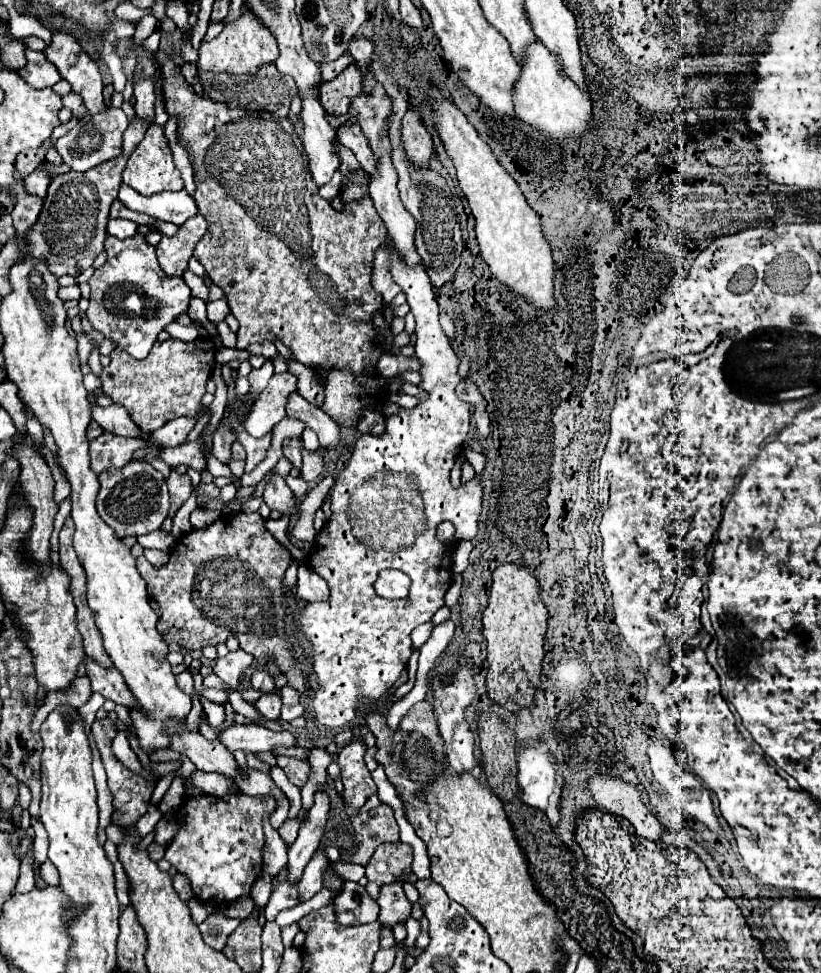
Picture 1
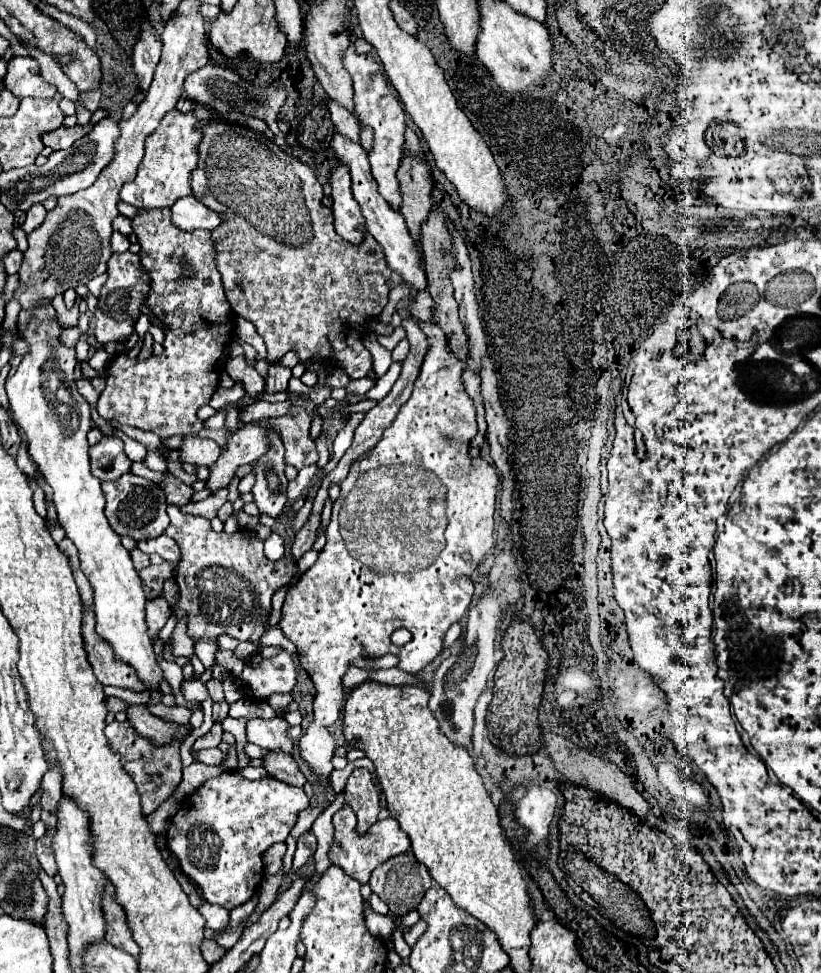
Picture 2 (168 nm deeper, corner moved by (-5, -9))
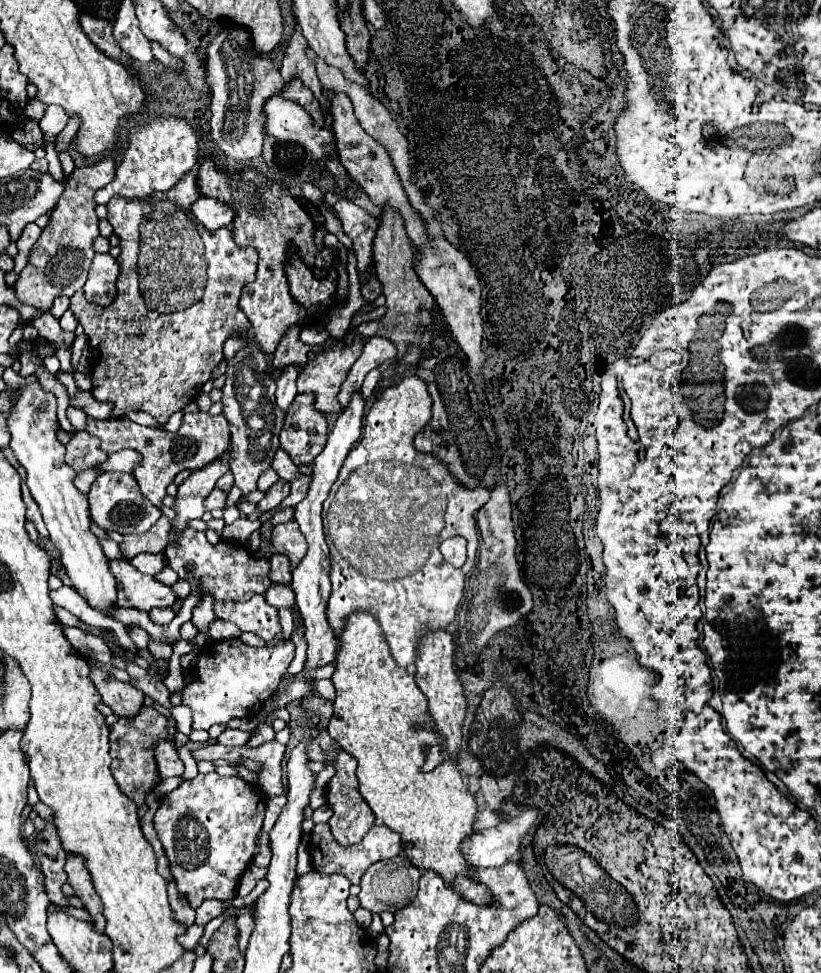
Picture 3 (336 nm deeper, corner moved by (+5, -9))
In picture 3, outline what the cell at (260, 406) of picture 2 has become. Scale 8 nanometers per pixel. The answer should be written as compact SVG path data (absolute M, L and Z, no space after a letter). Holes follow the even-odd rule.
M208 412L184 414L182 426L178 428L178 432L166 432L160 428L140 426L128 418L94 420L88 416L86 432L100 438L100 450L104 452L118 452L118 450L130 448L142 456L142 462L134 466L132 476L136 478L142 494L158 508L162 506L166 488L174 482L178 472L182 470L196 472L212 464L214 460L218 460L224 452L228 452L228 422L224 416L210 416Z

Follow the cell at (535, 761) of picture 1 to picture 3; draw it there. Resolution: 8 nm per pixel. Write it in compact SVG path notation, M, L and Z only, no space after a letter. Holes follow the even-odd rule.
M528 808L524 814L498 824L494 830L476 830L464 838L460 852L472 868L504 866L520 850L524 834L536 824L538 810Z

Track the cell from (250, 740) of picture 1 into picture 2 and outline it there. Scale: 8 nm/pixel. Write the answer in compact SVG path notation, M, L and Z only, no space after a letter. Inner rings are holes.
M210 748L210 750L200 750L198 754L194 754L194 758L202 764L208 764L208 766L218 766L224 762L226 758L226 752L222 752L220 748Z

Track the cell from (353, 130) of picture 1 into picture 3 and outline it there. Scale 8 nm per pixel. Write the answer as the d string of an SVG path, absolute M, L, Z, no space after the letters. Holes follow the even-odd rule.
M296 24L296 30L294 30L294 34L292 34L288 46L286 46L286 50L284 50L280 72L282 72L282 76L284 76L286 82L288 82L288 78L298 76L304 82L304 86L308 86L316 94L316 98L320 98L322 106L326 108L326 100L320 94L320 82L316 82L316 68L312 66L312 62L310 62L310 58L306 54L306 48L308 48L308 42L302 36L300 26Z

